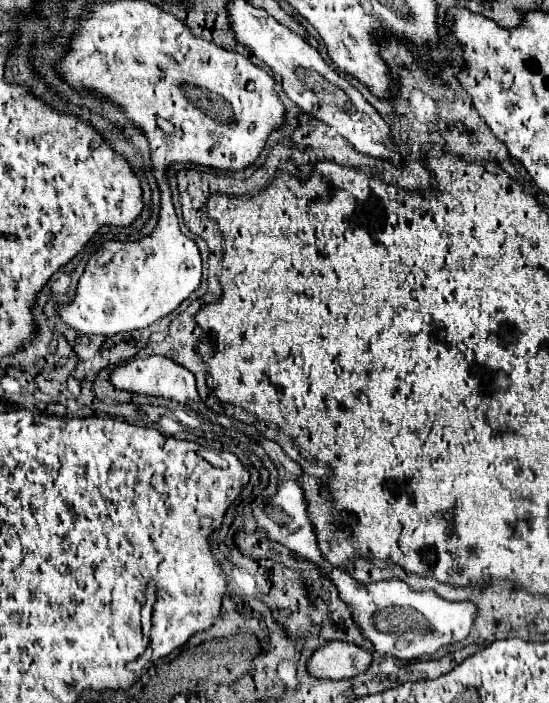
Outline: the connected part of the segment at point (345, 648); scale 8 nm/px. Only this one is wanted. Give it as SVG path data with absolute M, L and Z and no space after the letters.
M325 642L323 648L315 650L309 672L317 678L355 678L357 674L365 672L373 662L373 656L357 644L349 642Z

